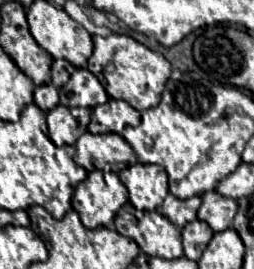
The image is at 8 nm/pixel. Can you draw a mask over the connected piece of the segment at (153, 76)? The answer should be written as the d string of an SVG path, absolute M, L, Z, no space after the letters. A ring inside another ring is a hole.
M109 34L109 36L93 36L93 54L89 58L89 70L101 80L107 94L115 100L123 100L131 104L135 110L147 110L159 104L161 92L165 82L171 74L171 64L159 52L149 50L141 42L131 36L123 34ZM113 64L113 72L105 72L105 68Z

